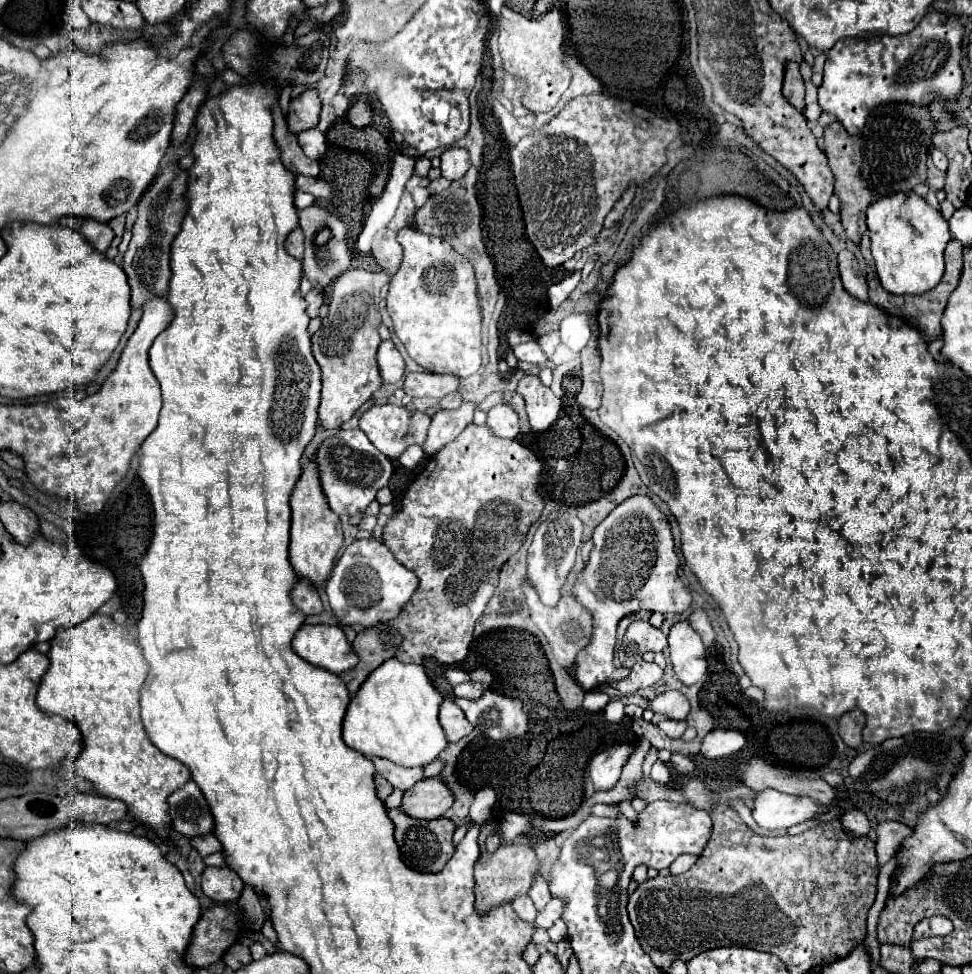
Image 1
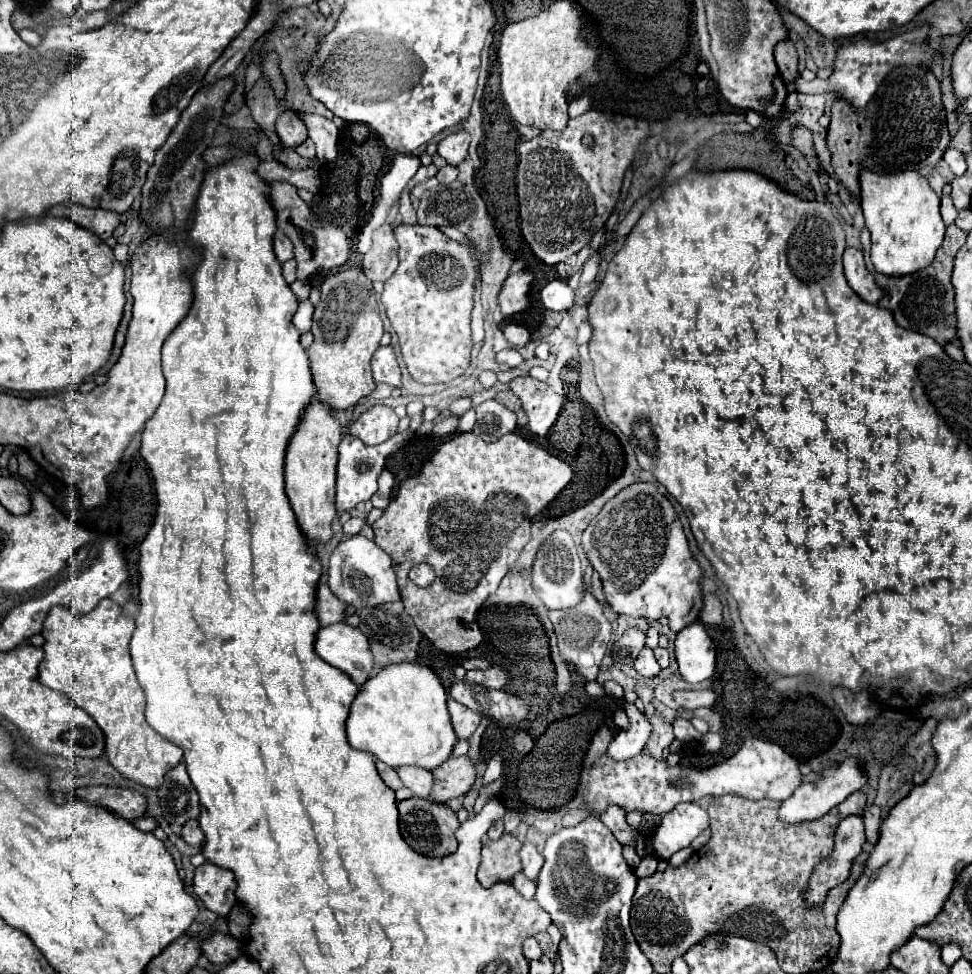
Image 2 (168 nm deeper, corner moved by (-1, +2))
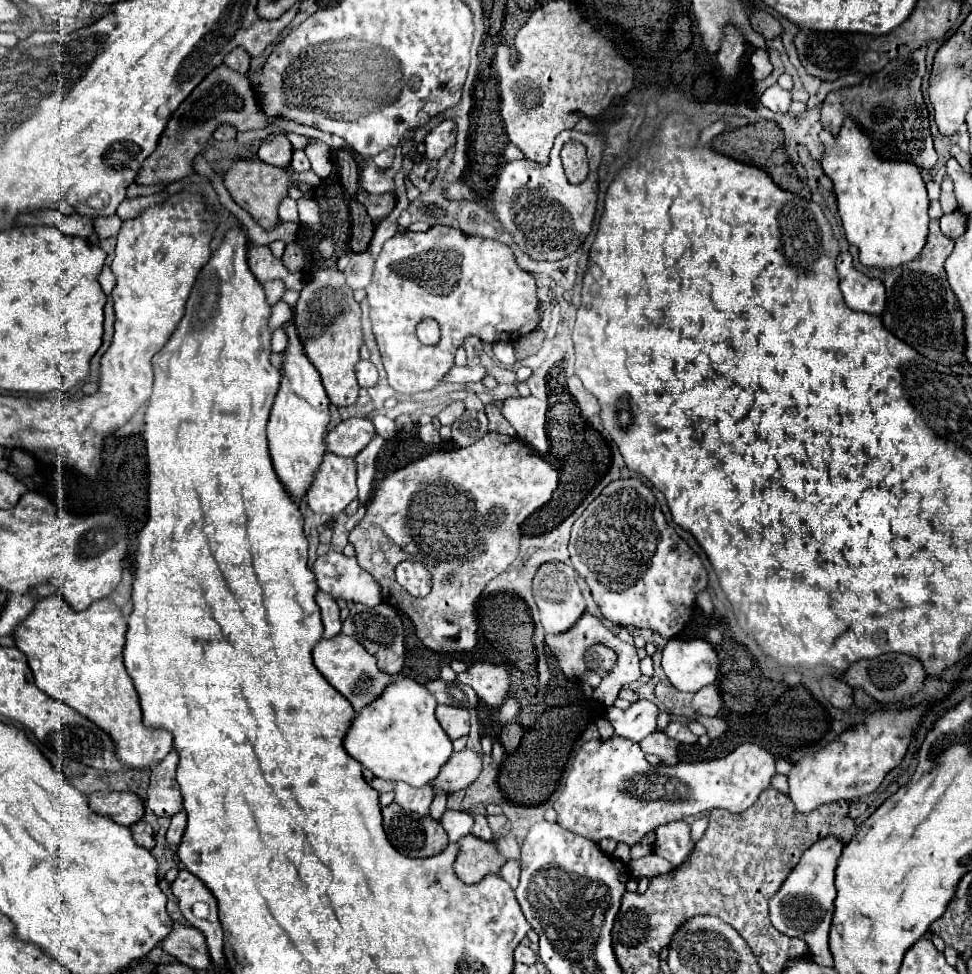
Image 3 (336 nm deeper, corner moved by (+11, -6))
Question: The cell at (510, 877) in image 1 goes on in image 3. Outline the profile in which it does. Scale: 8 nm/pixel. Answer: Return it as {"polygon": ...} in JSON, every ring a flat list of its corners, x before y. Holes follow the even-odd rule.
{"polygon":[[469,835,465,837,465,841,459,843,459,847,461,853,455,861,455,873,463,883,473,885,487,875,501,873,505,857,497,851,497,845,493,841,481,841]]}

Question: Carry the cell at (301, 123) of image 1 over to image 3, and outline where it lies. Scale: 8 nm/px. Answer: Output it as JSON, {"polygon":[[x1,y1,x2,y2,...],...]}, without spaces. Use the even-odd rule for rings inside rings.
{"polygon":[[267,135,257,151,261,161,275,167,289,167,291,153,293,153,293,147,285,135]]}

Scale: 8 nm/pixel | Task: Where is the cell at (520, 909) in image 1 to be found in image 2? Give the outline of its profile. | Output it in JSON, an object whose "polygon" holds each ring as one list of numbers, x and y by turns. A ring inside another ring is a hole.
{"polygon":[[517,873,517,877,513,877,513,887,525,897,525,899,533,899,535,895,535,881,527,879,523,873]]}

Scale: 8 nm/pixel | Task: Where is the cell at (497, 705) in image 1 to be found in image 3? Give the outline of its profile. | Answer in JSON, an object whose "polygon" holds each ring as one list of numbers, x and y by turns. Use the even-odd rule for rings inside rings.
{"polygon":[[437,679,437,681,427,683,427,689,437,699,437,703,441,703,441,705,465,707,465,709,475,709,479,705,477,693,469,685,463,685,459,681,445,683,445,681]]}

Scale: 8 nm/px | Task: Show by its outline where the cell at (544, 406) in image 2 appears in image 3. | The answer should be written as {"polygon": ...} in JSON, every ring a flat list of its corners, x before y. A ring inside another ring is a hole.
{"polygon":[[507,397,501,407,503,417,515,427,517,435,527,441,535,451,545,453,549,449,545,423,547,423,547,403,537,397]]}

